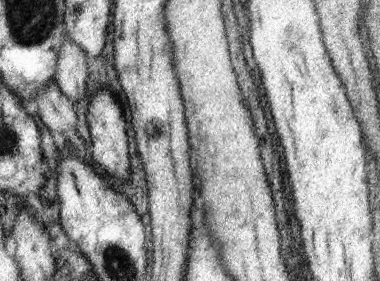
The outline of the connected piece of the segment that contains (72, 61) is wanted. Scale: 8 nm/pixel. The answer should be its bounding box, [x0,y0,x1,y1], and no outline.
[54,40,89,104]

